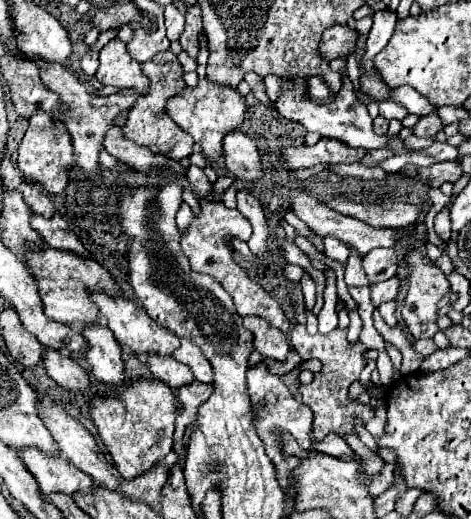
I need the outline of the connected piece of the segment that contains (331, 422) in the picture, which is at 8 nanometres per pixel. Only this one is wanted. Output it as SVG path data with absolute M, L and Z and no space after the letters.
M298 324L292 334L290 334L290 344L292 348L302 356L302 360L308 358L318 358L322 362L322 370L316 374L314 382L300 386L300 396L302 402L314 412L314 440L324 440L328 434L356 434L356 420L366 424L368 420L374 418L374 410L368 404L360 404L358 400L352 400L348 394L348 388L352 382L360 378L360 372L366 366L366 356L364 352L368 350L360 340L350 342L348 340L348 330L336 328L328 334L314 334L310 336L306 332L304 324Z

